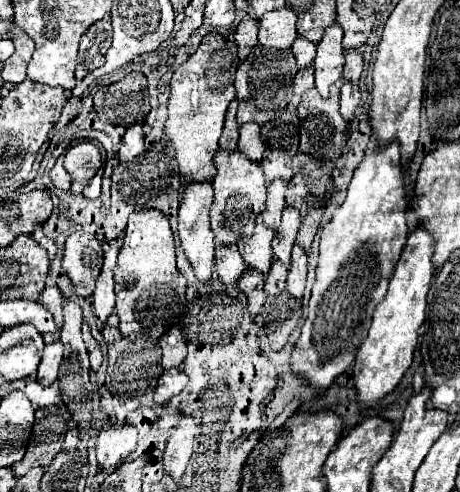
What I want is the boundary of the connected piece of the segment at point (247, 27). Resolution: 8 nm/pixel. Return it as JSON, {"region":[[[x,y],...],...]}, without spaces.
{"region":[[[245,16],[237,30],[235,30],[235,44],[239,48],[239,60],[245,60],[249,56],[249,52],[253,50],[253,46],[257,44],[257,22],[249,16]]]}

